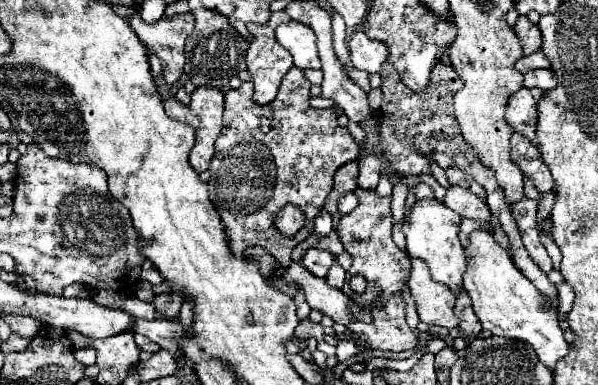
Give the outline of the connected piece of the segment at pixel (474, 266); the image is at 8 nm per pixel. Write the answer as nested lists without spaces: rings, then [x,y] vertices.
[[[473,231],[469,235],[465,257],[467,271],[463,275],[463,287],[471,297],[471,307],[481,319],[483,329],[493,335],[527,341],[529,345],[533,345],[539,359],[549,369],[555,369],[555,363],[569,351],[569,343],[565,341],[563,331],[559,327],[557,311],[543,309],[543,295],[535,289],[535,285],[531,285],[531,281],[523,273],[519,273],[509,253],[495,243],[489,231]]]

